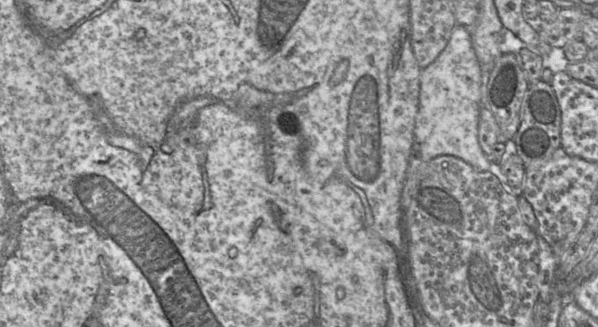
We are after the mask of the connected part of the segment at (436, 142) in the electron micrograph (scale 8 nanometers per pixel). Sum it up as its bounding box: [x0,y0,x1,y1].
[401,24,493,210]

